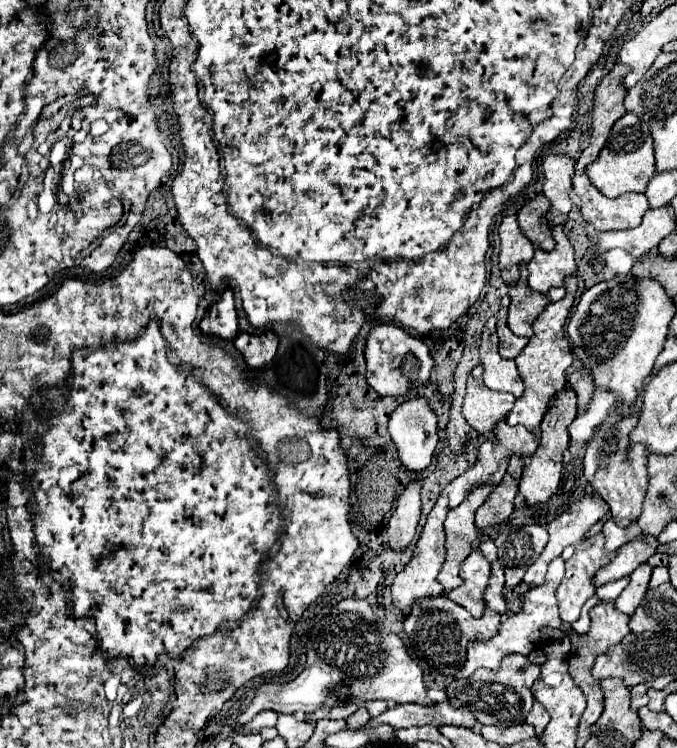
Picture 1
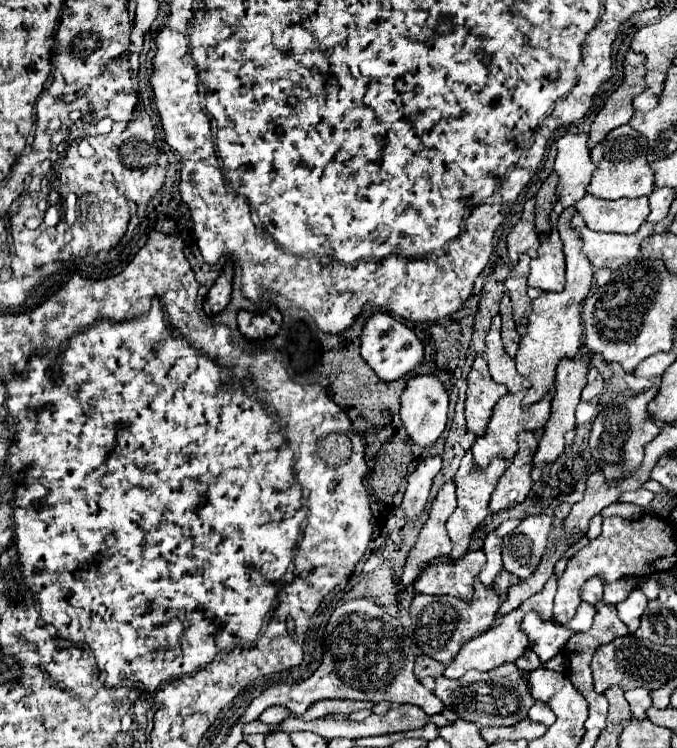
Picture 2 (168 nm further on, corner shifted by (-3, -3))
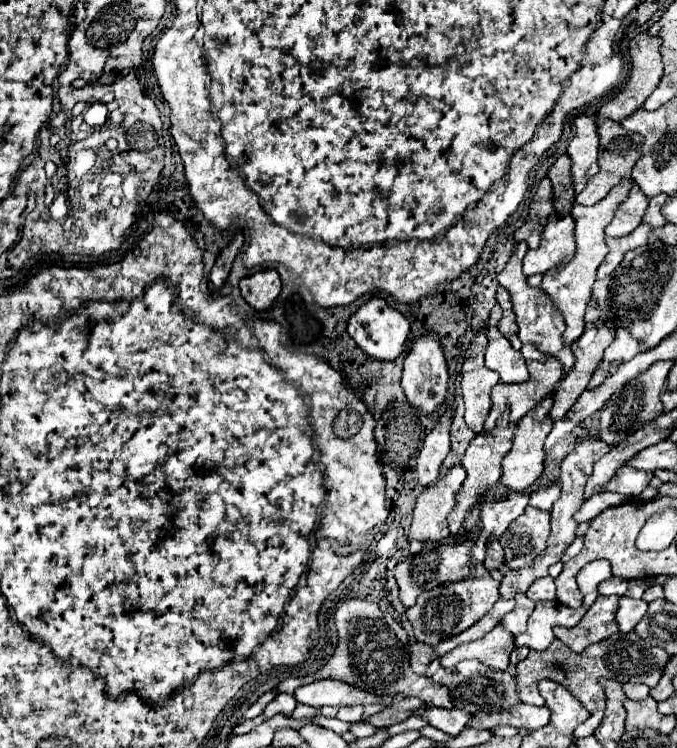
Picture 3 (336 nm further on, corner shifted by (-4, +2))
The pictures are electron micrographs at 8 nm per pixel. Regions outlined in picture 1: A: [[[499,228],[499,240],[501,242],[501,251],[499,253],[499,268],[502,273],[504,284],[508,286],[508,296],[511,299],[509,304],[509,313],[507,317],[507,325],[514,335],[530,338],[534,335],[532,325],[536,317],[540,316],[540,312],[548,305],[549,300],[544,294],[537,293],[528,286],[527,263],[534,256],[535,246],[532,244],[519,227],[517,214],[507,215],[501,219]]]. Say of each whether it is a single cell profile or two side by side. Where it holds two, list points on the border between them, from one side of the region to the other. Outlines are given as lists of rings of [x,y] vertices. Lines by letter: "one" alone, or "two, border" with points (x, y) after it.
A: two, border (526, 264), (523, 263), (519, 267), (518, 278), (507, 285)

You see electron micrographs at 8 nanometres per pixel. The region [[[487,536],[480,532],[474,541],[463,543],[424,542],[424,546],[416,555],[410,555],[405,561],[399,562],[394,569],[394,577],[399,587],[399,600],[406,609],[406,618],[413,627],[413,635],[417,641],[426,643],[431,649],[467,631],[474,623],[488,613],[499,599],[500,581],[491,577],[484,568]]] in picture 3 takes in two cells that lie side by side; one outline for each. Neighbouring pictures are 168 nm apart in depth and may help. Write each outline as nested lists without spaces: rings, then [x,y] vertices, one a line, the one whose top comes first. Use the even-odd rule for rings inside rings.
[[[480,532],[474,540],[470,553],[469,575],[464,579],[445,583],[436,588],[423,591],[418,596],[416,604],[406,610],[406,618],[413,627],[413,635],[417,641],[426,643],[431,649],[436,644],[444,642],[467,631],[474,623],[488,613],[499,599],[500,581],[491,577],[484,568],[487,536]]]
[[[474,541],[463,543],[424,542],[424,546],[416,555],[410,555],[405,561],[399,562],[394,569],[394,577],[399,587],[399,600],[403,608],[408,610],[416,604],[418,596],[432,588],[445,583],[464,579],[469,575],[470,553]]]

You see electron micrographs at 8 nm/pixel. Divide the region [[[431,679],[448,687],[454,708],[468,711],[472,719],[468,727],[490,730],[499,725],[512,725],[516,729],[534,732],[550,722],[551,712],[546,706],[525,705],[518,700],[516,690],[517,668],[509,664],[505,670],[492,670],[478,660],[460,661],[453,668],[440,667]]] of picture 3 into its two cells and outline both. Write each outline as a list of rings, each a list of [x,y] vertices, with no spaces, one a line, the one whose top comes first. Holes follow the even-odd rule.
[[[465,660],[460,661],[453,668],[441,666],[431,679],[448,687],[454,708],[471,714],[477,711],[484,711],[484,713],[502,711],[520,704],[516,690],[517,668],[512,664],[509,664],[505,670],[492,670],[484,666],[481,661]]]
[[[522,702],[502,711],[484,713],[477,711],[472,714],[468,727],[490,730],[499,725],[512,725],[516,729],[527,729],[534,732],[550,722],[551,712],[546,706],[525,705]]]

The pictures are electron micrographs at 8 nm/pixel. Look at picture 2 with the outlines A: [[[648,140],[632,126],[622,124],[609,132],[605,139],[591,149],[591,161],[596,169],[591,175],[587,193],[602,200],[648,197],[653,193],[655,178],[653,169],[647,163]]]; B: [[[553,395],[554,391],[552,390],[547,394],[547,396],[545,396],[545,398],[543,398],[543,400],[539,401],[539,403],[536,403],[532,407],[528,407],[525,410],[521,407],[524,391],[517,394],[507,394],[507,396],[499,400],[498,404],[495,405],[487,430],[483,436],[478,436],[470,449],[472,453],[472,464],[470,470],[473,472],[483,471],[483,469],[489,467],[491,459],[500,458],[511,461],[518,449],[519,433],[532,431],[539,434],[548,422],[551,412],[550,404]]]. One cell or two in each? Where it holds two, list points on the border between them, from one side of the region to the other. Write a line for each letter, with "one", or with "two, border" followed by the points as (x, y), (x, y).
A: one
B: one

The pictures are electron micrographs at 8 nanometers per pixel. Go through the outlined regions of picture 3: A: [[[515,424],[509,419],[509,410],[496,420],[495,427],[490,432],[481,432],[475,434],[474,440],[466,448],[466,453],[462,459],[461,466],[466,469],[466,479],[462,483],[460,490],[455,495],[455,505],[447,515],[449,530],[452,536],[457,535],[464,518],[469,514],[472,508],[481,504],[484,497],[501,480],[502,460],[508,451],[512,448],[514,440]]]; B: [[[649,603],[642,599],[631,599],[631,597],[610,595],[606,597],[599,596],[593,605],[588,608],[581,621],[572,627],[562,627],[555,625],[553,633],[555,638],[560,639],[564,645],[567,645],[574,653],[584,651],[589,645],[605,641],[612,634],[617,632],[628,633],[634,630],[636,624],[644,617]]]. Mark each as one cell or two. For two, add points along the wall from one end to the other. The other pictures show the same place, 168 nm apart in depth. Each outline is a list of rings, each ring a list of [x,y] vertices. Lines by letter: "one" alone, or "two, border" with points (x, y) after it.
A: one
B: two, border (620, 596), (614, 618), (619, 631)

